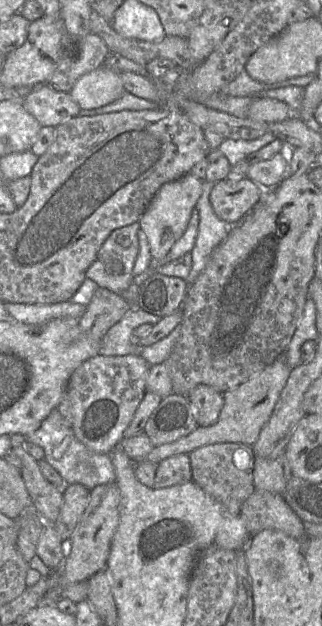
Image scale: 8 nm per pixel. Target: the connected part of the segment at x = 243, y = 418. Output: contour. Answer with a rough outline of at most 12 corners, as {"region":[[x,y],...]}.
{"region":[[284,358],[223,393],[213,425],[154,446],[159,464],[215,443],[253,446],[291,371]]}

